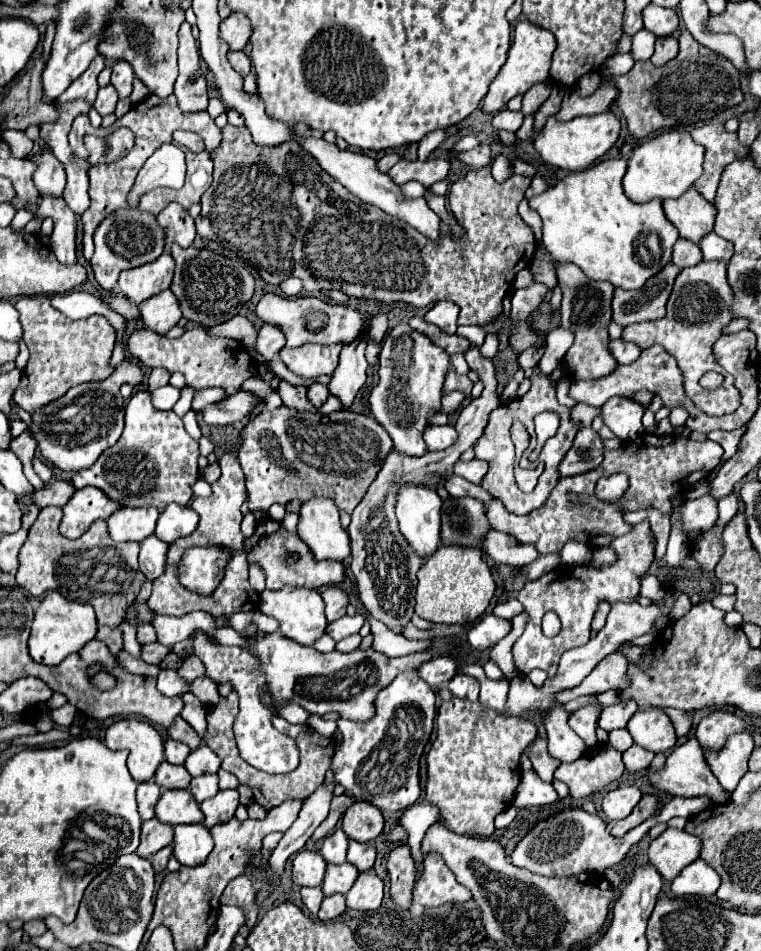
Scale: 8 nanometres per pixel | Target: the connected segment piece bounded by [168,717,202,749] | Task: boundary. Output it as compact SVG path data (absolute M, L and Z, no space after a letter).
M176 717L176 719L172 721L172 725L168 727L168 737L176 739L176 741L180 741L180 743L186 743L190 749L196 749L196 747L202 743L200 737L196 735L196 731L194 731L182 717Z

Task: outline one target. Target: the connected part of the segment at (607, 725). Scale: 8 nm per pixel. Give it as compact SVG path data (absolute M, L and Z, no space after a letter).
M622 701L622 703L616 703L616 705L610 705L606 707L602 713L600 713L600 719L598 719L598 727L604 729L604 731L614 731L614 729L624 729L628 719L636 713L636 703L634 701Z

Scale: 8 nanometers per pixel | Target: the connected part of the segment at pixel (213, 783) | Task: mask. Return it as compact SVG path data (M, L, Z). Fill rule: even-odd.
M200 775L190 781L190 791L194 799L200 803L218 793L218 775Z

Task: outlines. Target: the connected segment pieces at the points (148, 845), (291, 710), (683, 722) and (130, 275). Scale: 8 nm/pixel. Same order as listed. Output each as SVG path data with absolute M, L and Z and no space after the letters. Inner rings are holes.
M150 819L150 821L144 821L142 823L142 835L140 835L140 845L136 849L136 853L144 859L148 859L150 855L154 855L156 851L160 851L162 847L170 845L172 843L172 835L174 835L174 829L172 825L164 825L156 819Z
M284 703L280 707L276 705L274 709L278 711L280 717L284 717L290 723L306 723L308 721L308 713L300 705L296 705L296 703Z
M664 709L664 713L668 713L668 717L672 719L674 727L678 729L678 737L688 735L688 731L692 729L692 719L690 719L690 715L688 715L688 713L678 711L678 709Z
M162 253L154 263L140 265L136 269L122 271L118 277L118 289L136 305L148 297L168 289L172 283L174 261L170 253Z

